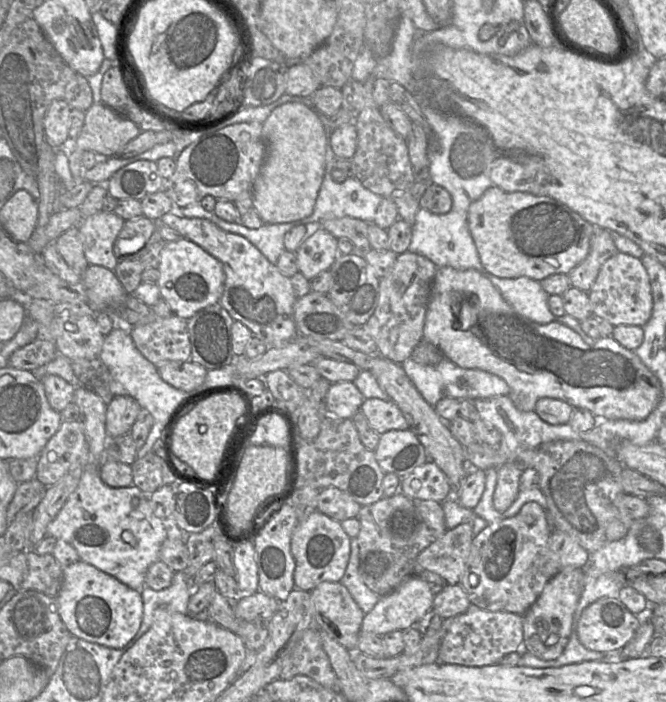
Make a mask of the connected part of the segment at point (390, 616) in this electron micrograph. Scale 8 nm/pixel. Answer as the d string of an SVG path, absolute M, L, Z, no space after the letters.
M413 575L391 593L381 596L374 608L364 615L361 632L383 636L395 630L404 631L419 621L432 608L433 593L426 581Z

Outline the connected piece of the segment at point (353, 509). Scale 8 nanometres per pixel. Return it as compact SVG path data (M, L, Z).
M328 486L319 491L317 511L339 522L357 518L361 505L344 491Z

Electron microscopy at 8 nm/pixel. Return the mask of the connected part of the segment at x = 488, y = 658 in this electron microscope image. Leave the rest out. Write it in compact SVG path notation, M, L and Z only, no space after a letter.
M471 605L464 613L450 620L439 648L438 662L468 667L493 665L506 654L516 652L522 643L523 615L486 611Z

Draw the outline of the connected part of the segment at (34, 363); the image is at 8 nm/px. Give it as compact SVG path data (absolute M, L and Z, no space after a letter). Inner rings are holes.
M35 339L11 354L9 366L20 370L33 371L55 359L58 354L53 341Z

